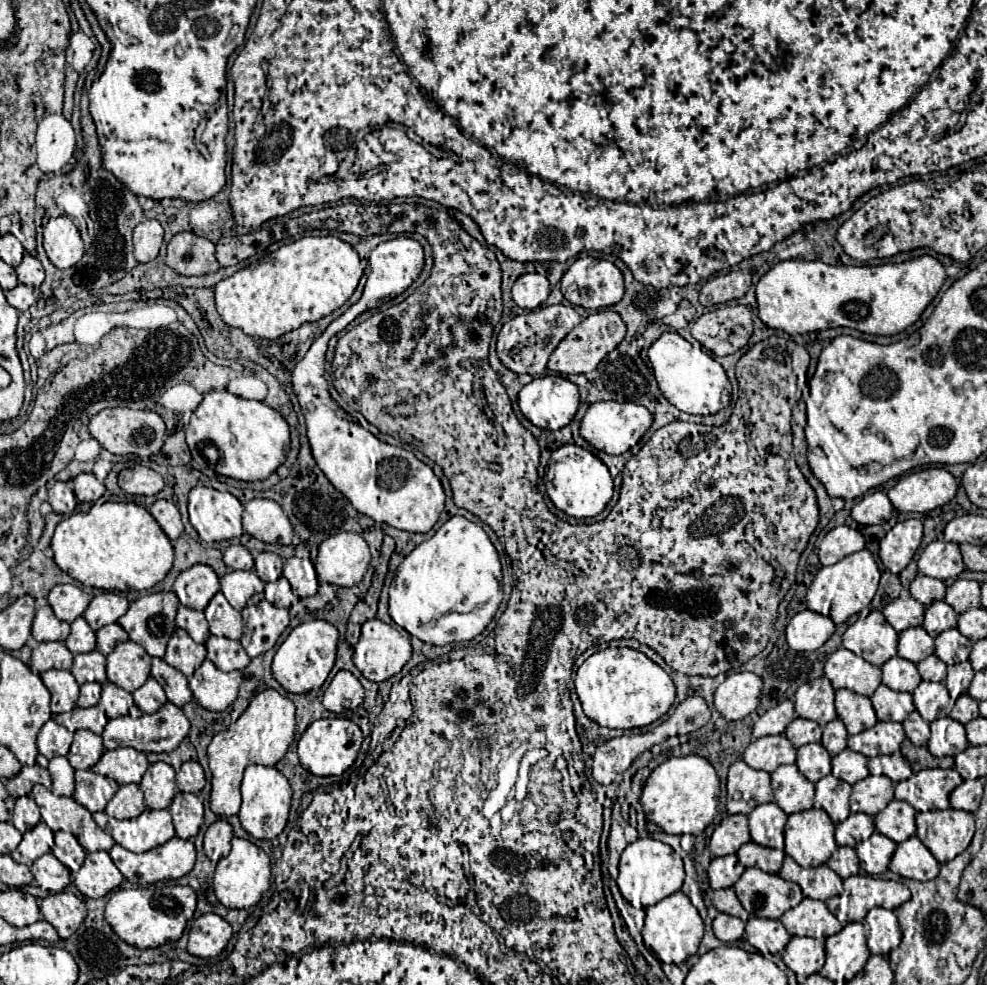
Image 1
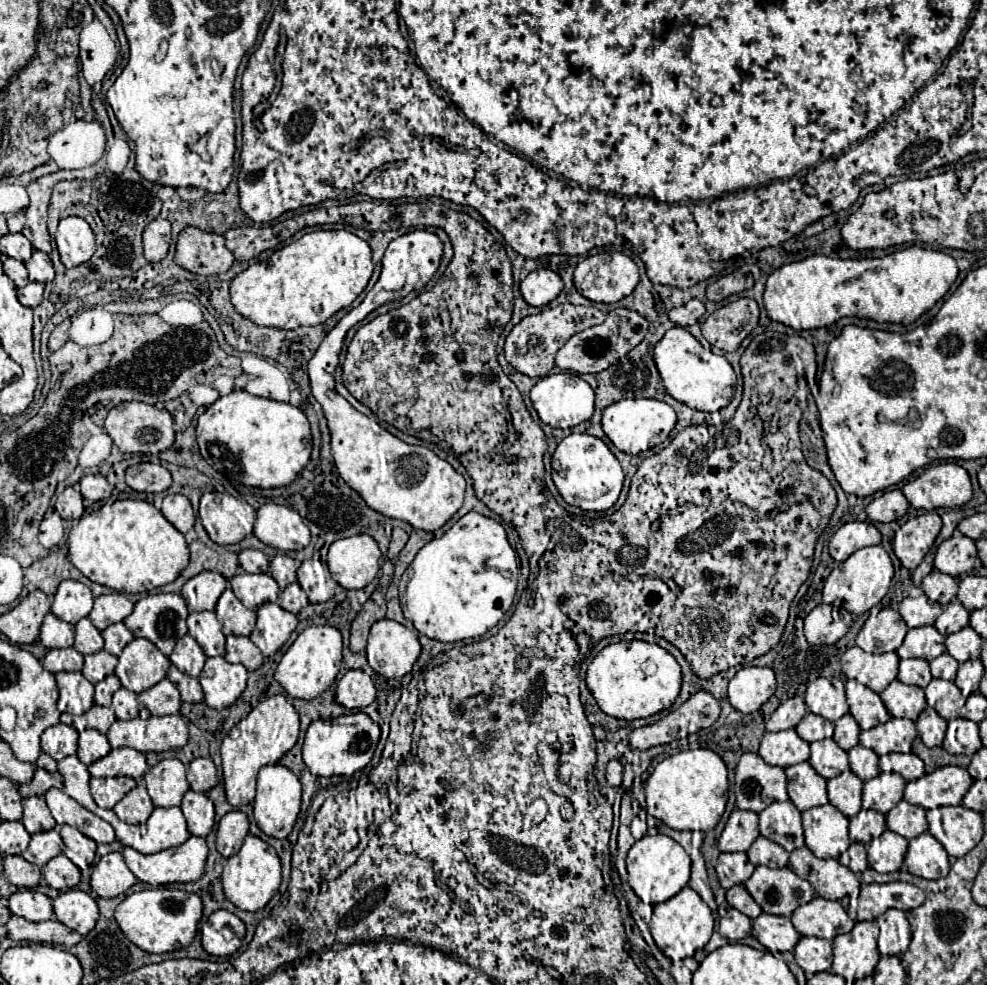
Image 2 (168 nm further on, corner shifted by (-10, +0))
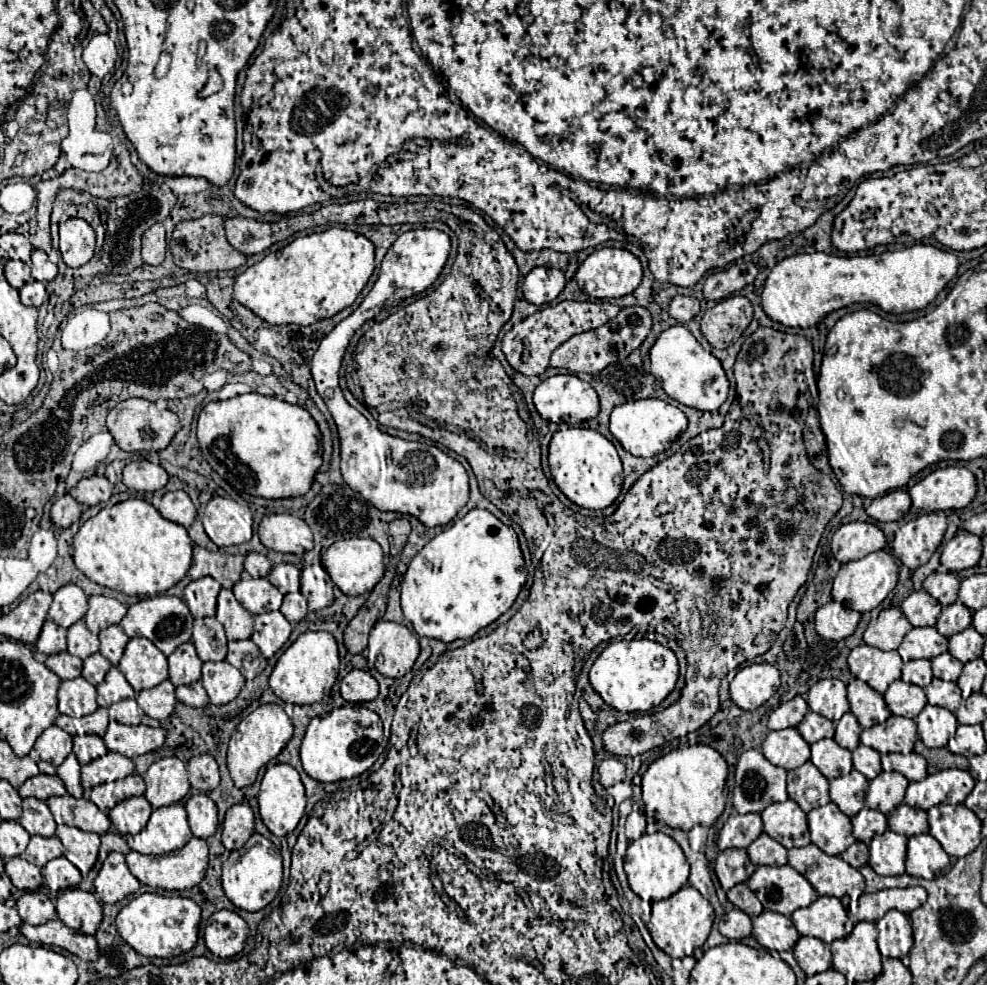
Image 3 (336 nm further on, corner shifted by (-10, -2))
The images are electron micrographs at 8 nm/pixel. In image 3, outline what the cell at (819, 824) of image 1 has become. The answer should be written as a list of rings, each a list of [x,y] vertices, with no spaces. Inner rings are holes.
[[[835,803],[815,807],[807,813],[811,843],[827,855],[841,855],[857,839],[851,833],[851,819]]]

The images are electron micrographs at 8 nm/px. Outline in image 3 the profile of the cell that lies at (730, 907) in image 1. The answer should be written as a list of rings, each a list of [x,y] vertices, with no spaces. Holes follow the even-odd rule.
[[[737,883],[733,889],[727,891],[727,899],[741,911],[745,911],[751,917],[757,917],[763,911],[763,905],[759,903],[759,899],[755,897],[755,893],[745,885],[745,883]]]

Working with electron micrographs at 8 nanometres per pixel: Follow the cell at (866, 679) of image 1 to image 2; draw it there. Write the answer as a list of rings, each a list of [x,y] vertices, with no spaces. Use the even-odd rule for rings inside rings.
[[[851,647],[841,657],[841,667],[847,679],[855,679],[875,693],[881,693],[897,677],[897,653],[869,655],[861,647]]]

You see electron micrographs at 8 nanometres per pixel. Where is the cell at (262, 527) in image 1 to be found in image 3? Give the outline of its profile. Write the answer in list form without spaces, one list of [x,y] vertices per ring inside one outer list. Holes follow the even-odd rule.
[[[275,513],[263,517],[259,525],[261,543],[279,553],[293,553],[303,555],[313,549],[313,535],[303,519],[293,517],[289,513]]]

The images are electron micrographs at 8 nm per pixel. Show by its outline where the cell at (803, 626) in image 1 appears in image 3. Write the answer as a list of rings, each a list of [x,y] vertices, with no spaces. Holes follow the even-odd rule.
[[[831,601],[819,607],[815,615],[815,629],[823,639],[839,641],[853,635],[859,619],[861,619],[859,611],[851,611],[843,603]]]

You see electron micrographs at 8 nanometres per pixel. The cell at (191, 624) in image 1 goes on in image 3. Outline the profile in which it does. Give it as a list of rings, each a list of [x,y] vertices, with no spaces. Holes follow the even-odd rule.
[[[215,617],[195,619],[191,643],[201,661],[223,661],[227,655],[227,639],[223,625]]]

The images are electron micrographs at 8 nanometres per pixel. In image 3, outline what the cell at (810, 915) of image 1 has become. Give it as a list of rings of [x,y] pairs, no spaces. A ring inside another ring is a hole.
[[[819,897],[809,907],[797,909],[791,919],[799,935],[817,937],[823,943],[847,937],[853,931],[853,921],[837,897]]]

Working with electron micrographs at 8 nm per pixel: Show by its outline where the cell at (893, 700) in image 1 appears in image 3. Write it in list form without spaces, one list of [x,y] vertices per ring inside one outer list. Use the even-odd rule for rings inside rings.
[[[901,679],[891,683],[883,697],[893,715],[901,715],[901,717],[909,717],[909,719],[915,719],[927,703],[925,691],[921,687],[903,683]]]

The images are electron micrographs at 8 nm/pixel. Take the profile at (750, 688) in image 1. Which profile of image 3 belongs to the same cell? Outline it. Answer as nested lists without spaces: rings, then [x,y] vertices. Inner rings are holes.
[[[769,663],[743,667],[731,681],[731,699],[737,707],[751,711],[763,705],[779,689],[779,669]]]

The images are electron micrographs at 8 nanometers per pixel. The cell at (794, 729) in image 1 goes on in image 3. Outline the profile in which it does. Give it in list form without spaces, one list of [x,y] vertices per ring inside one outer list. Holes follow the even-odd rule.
[[[809,711],[805,715],[805,719],[801,721],[801,725],[797,727],[797,731],[801,733],[801,737],[807,741],[807,743],[815,743],[819,739],[825,739],[825,737],[833,737],[835,733],[835,723],[825,719],[823,715],[819,713],[813,713]]]

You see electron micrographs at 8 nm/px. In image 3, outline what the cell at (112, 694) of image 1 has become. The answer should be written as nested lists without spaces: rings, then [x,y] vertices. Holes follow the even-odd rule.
[[[123,699],[113,703],[109,708],[110,721],[119,721],[123,725],[139,725],[141,723],[141,709],[135,699]]]

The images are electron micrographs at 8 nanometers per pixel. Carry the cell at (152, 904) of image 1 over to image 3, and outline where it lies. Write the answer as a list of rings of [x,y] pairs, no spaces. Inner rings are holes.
[[[143,893],[119,911],[115,925],[119,935],[137,953],[145,957],[167,959],[193,949],[199,937],[199,921],[201,921],[201,909],[195,901],[183,897],[163,897],[157,893]]]

